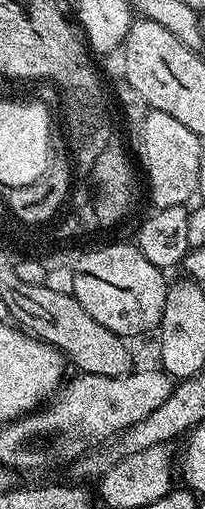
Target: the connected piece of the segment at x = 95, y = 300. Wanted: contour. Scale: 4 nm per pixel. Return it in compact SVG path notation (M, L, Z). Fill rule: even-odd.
M112 243L110 248L91 248L73 263L74 299L96 320L104 324L108 332L116 332L122 338L133 340L145 330L157 331L162 325L164 300L168 278L147 259L134 250Z

